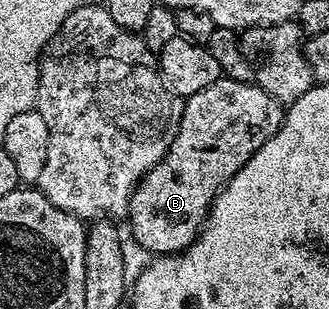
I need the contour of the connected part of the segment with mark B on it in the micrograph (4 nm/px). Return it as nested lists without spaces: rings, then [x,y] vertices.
[[[222,75],[209,83],[205,91],[197,91],[192,97],[186,98],[181,105],[179,126],[171,150],[140,179],[131,196],[129,222],[131,221],[130,236],[133,240],[151,255],[174,255],[191,246],[207,220],[207,212],[211,210],[215,196],[279,130],[284,116],[284,102],[269,95],[269,91],[252,82],[229,79]]]

